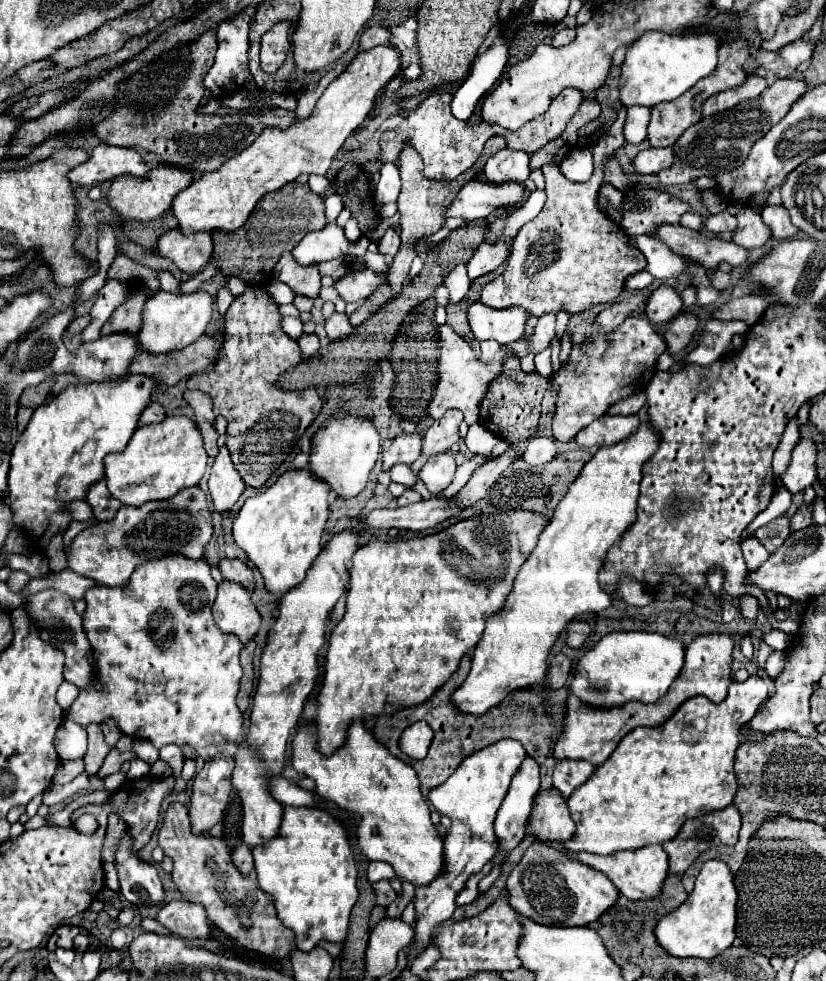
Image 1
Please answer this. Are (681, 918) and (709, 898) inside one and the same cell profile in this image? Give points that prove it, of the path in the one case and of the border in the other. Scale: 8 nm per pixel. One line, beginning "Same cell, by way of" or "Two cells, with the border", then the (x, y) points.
Same cell, by way of (705, 896)

